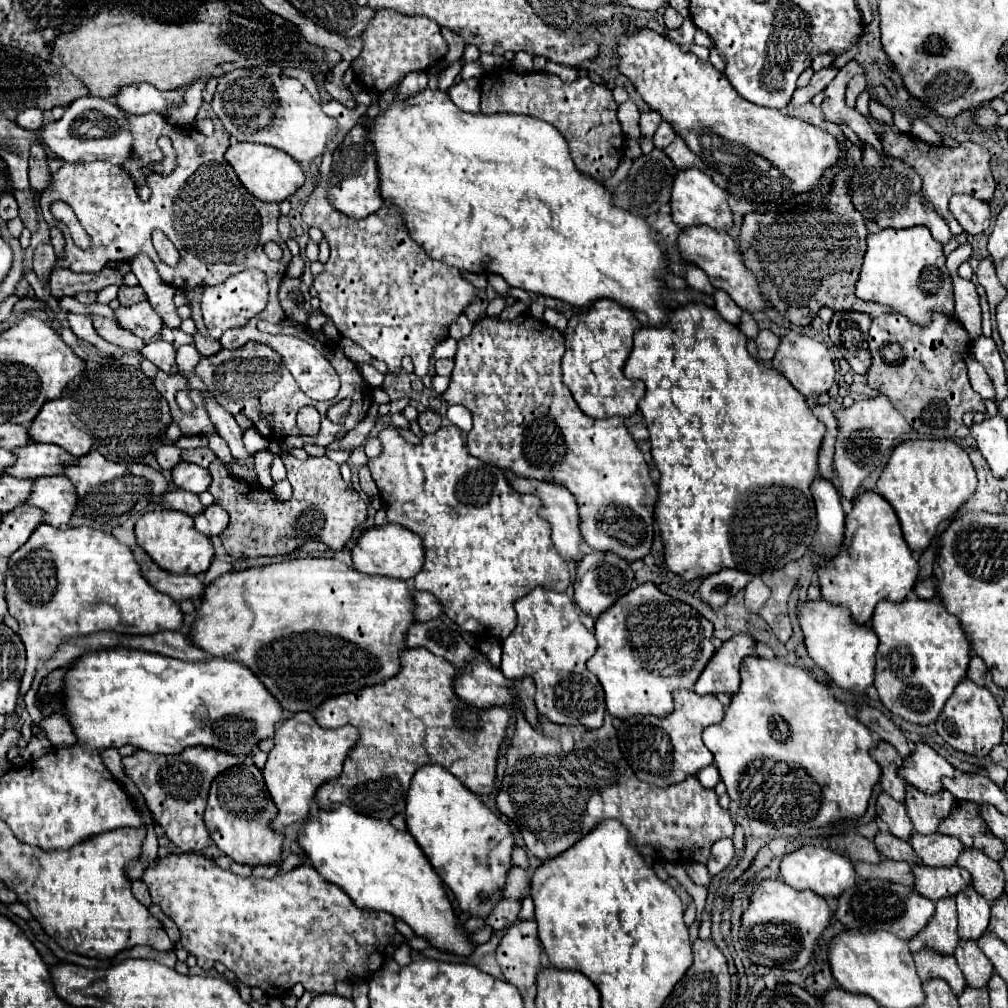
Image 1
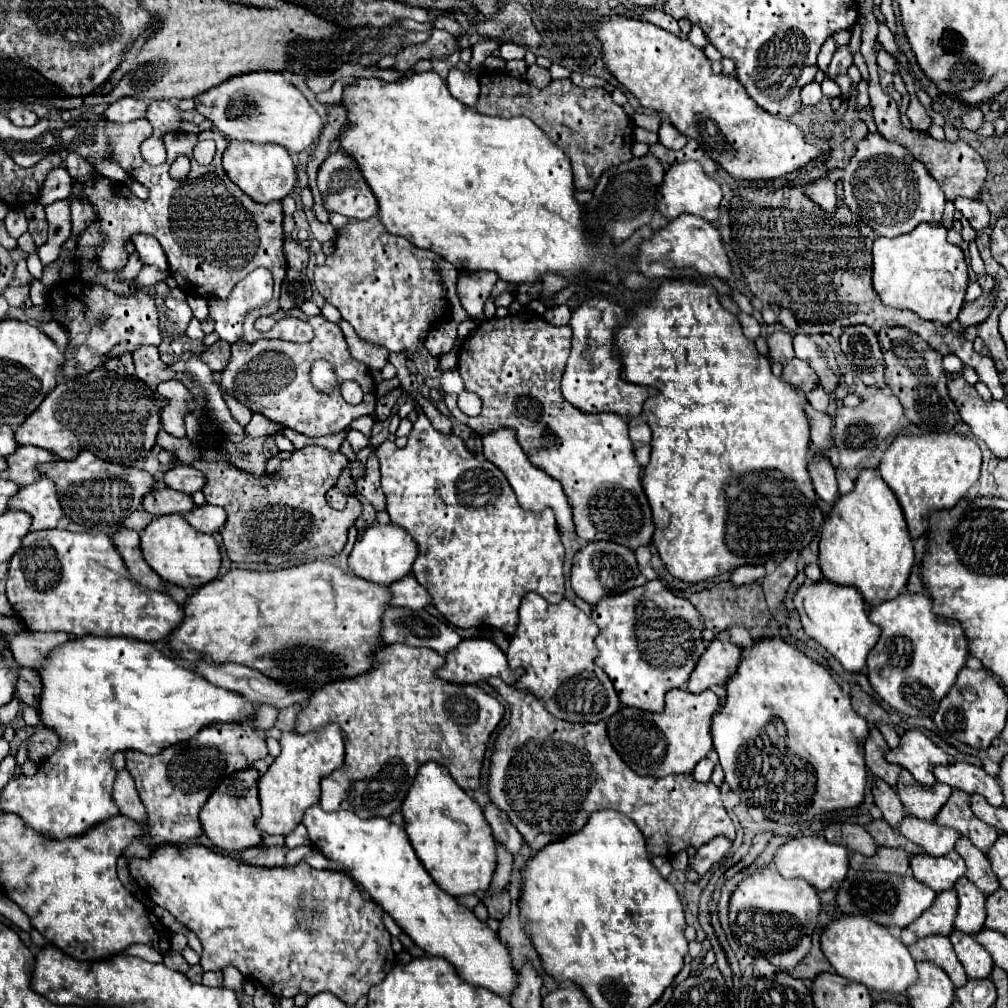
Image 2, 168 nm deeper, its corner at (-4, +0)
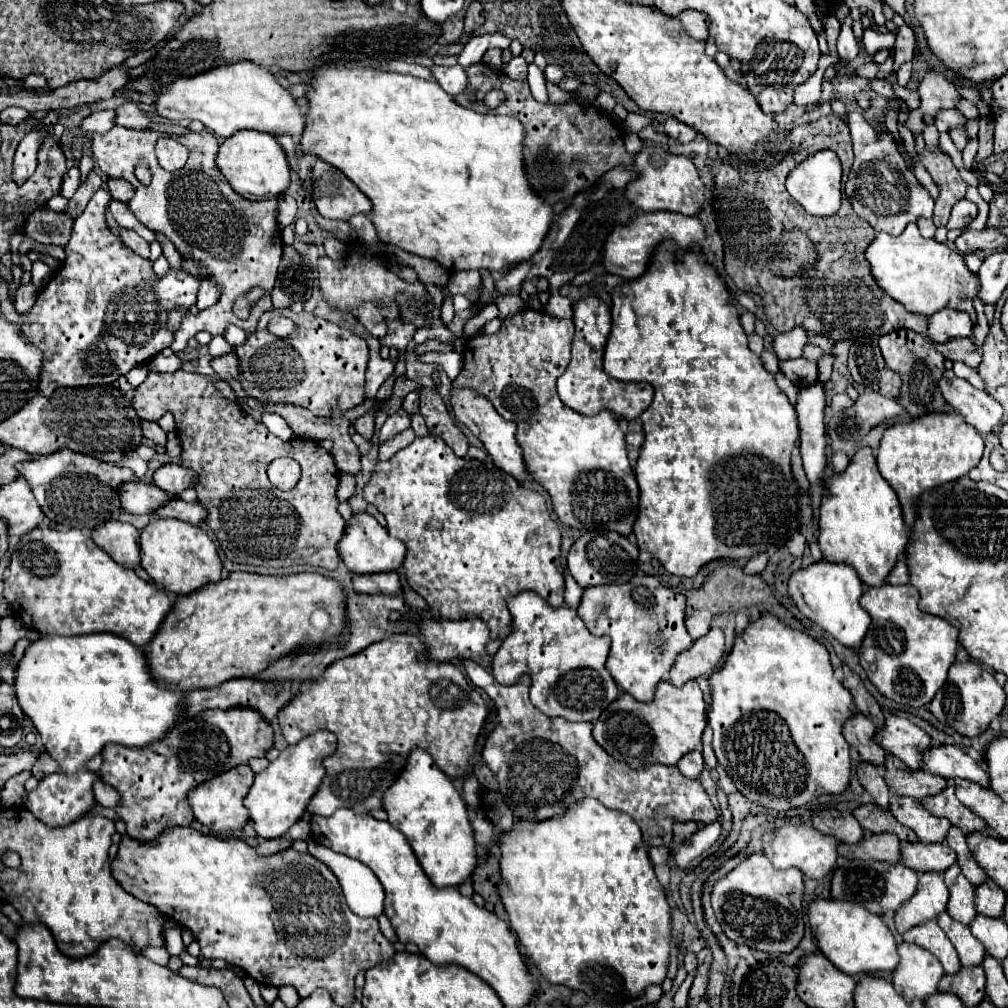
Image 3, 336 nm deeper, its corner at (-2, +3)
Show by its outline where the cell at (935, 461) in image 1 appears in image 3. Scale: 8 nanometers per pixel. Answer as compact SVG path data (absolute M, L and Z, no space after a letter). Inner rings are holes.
M929 413L919 419L899 421L887 427L877 449L877 465L883 479L893 487L899 497L905 523L911 527L915 521L915 501L931 487L949 483L967 475L983 455L983 437L959 413Z

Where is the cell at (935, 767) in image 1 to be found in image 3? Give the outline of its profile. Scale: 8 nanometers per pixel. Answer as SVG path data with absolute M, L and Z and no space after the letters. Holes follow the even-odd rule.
M889 717L877 731L875 741L911 769L921 767L921 753L931 745L931 737L903 717Z

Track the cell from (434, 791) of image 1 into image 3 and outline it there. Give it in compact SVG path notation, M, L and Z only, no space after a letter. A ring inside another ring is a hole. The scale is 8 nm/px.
M411 749L405 769L385 791L383 809L387 811L387 821L405 833L433 885L455 887L471 875L477 853L467 807L451 779L441 773L441 769L437 769L429 753L423 749Z

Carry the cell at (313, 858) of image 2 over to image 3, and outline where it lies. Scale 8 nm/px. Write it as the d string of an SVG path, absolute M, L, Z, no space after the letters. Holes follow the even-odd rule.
M311 839L307 843L309 853L323 861L337 875L343 893L347 893L345 901L355 915L379 917L383 913L383 889L369 867L361 865L361 861L355 861L347 855L317 845Z

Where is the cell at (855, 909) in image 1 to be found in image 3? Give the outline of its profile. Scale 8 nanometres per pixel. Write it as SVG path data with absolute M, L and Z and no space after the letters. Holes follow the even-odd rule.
M839 859L833 879L831 879L831 897L833 899L847 899L853 903L863 905L871 913L885 913L885 911L897 911L901 903L909 901L917 889L919 875L899 863L885 863L885 861L861 861L861 859Z

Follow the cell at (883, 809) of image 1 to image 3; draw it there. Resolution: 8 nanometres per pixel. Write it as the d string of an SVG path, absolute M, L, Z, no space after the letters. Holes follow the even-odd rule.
M859 763L857 777L859 777L859 783L865 787L865 791L871 793L875 803L881 809L889 809L889 787L881 775L881 769L871 763Z

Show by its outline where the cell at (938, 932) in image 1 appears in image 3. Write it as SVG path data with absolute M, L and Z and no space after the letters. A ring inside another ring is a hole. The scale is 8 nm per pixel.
M923 873L919 875L919 887L917 893L901 905L895 913L895 927L899 933L905 933L907 929L935 919L941 911L945 911L949 901L949 891L943 883L941 873Z

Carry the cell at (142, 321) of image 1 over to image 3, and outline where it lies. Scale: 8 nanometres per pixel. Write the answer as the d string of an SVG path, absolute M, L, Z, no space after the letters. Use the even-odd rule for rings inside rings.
M99 189L89 201L87 209L75 219L69 245L65 246L65 263L55 277L39 291L35 305L21 315L21 333L43 351L39 391L51 395L59 387L87 387L109 385L133 367L151 361L157 353L173 343L173 333L167 329L167 315L171 309L191 309L197 303L201 281L183 269L169 269L165 277L157 277L149 259L139 257L123 241L113 235L105 223L105 207L111 195Z

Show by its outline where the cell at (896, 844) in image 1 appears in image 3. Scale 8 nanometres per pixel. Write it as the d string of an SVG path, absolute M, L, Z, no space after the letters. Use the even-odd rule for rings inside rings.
M863 803L863 805L859 805L853 811L853 815L855 815L855 819L861 823L861 827L867 833L895 833L903 843L917 841L917 835L909 827L901 825L891 815L891 811L881 809L875 803Z

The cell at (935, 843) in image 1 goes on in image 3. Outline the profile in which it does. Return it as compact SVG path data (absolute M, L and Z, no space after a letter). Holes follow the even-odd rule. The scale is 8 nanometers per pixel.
M893 795L889 801L889 811L897 817L899 823L913 829L921 843L941 843L951 827L949 821L941 817L933 817L923 805L913 797L897 797Z

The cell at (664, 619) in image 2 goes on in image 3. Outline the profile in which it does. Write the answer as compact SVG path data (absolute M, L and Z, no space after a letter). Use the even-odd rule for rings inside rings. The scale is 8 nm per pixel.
M633 577L623 585L593 585L587 587L577 607L593 635L609 635L611 651L607 669L617 685L637 697L637 701L651 701L655 687L663 681L679 653L693 645L685 629L685 597L663 587L655 577Z

